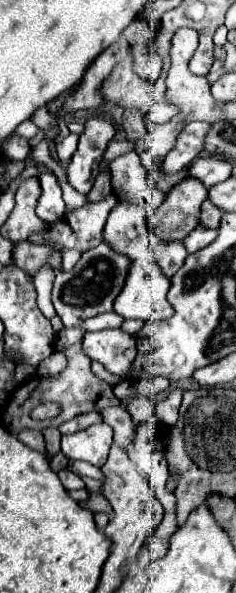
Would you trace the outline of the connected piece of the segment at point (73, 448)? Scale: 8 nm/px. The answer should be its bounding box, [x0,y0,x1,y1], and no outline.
[60,422,114,466]

